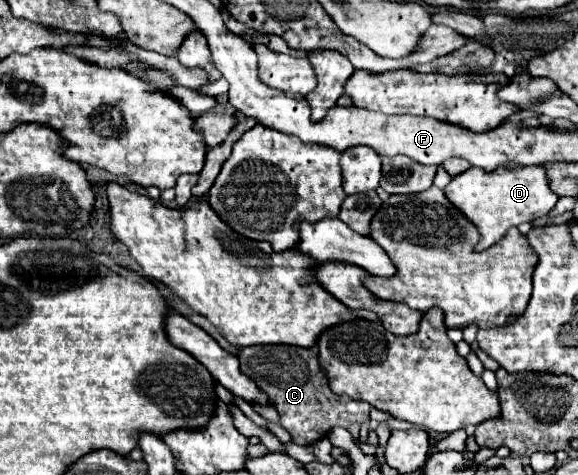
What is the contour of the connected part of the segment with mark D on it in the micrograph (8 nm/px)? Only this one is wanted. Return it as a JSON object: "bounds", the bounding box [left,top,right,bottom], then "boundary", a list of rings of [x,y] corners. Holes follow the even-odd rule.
{"bounds":[443,167,559,251],"boundary":[[[469,167],[459,177],[453,177],[443,191],[445,197],[477,227],[479,243],[475,251],[483,251],[485,247],[491,247],[495,241],[499,241],[505,235],[509,227],[517,227],[521,223],[547,215],[559,199],[549,189],[543,167],[497,167],[495,171]],[[463,203],[465,209],[461,209]]]}

